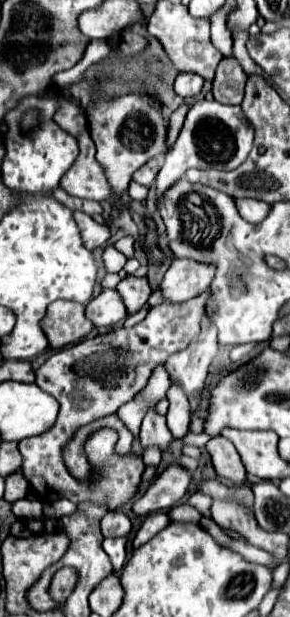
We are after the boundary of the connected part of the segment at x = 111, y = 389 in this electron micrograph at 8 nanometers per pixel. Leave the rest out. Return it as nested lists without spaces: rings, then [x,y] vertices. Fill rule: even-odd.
[[[209,289],[203,291],[199,297],[191,301],[183,301],[179,305],[163,303],[153,307],[147,317],[131,329],[117,327],[117,331],[109,331],[105,335],[97,335],[93,339],[85,339],[77,345],[71,345],[55,355],[51,355],[37,371],[35,371],[35,385],[43,391],[53,395],[59,401],[59,417],[47,433],[23,439],[19,443],[19,451],[23,453],[23,475],[35,489],[39,501],[57,501],[61,497],[81,503],[107,503],[109,509],[117,509],[123,503],[131,501],[135,489],[141,481],[141,473],[145,469],[141,457],[131,455],[115,455],[117,431],[115,429],[97,429],[89,435],[83,445],[83,451],[93,465],[91,481],[77,481],[63,463],[61,449],[73,437],[77,427],[87,425],[103,415],[115,413],[123,403],[131,401],[145,385],[155,365],[167,361],[169,355],[185,349],[197,335],[201,319],[205,317]],[[97,465],[107,465],[104,469],[97,469]]]

